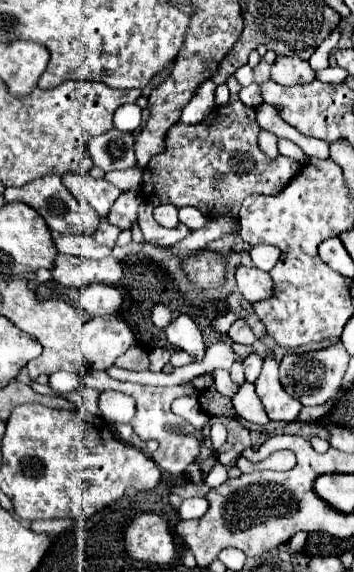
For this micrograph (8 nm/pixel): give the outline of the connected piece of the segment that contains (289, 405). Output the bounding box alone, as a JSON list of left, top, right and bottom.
[256,356,302,422]

